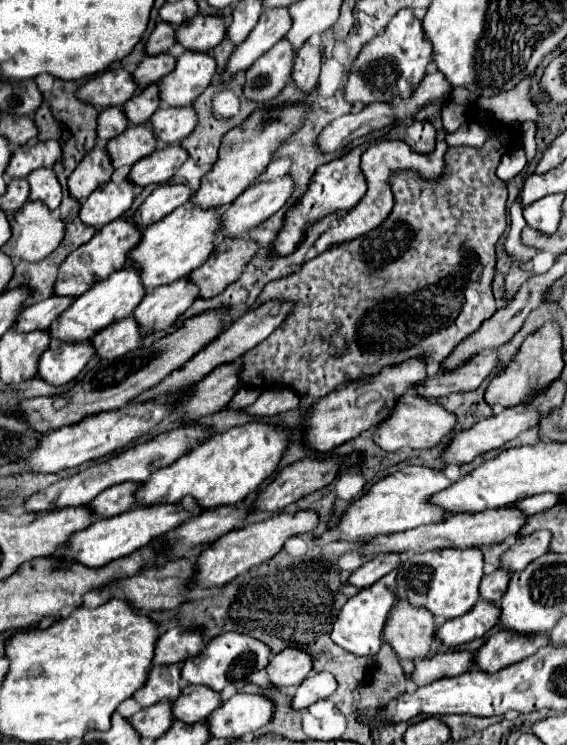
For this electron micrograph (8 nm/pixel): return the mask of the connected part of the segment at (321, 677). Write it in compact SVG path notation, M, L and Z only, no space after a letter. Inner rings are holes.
M312 672L296 690L294 698L292 698L292 708L294 710L304 710L308 708L310 704L318 702L318 700L324 700L328 696L332 696L336 690L336 680L334 676L330 676L328 672Z

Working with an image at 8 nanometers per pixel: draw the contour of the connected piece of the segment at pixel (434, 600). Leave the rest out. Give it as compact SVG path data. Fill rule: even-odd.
M444 548L444 550L432 550L432 552L408 556L398 570L396 586L400 592L402 590L406 592L406 598L410 604L424 606L434 616L450 620L466 614L474 606L474 602L478 602L480 580L482 580L480 548L466 548L466 550Z

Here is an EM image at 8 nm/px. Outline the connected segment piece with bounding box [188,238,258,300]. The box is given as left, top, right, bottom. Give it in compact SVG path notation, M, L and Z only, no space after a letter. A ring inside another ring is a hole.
M222 240L214 246L214 252L202 264L196 268L188 280L198 286L198 298L212 298L220 294L228 284L238 280L238 276L244 272L244 266L252 260L254 252L258 250L252 240Z

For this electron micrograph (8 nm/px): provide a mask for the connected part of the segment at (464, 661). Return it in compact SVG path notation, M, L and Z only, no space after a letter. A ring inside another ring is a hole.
M448 650L444 654L440 652L430 658L418 660L410 678L416 686L426 686L426 684L440 680L440 678L460 676L466 672L466 668L470 668L470 652Z

